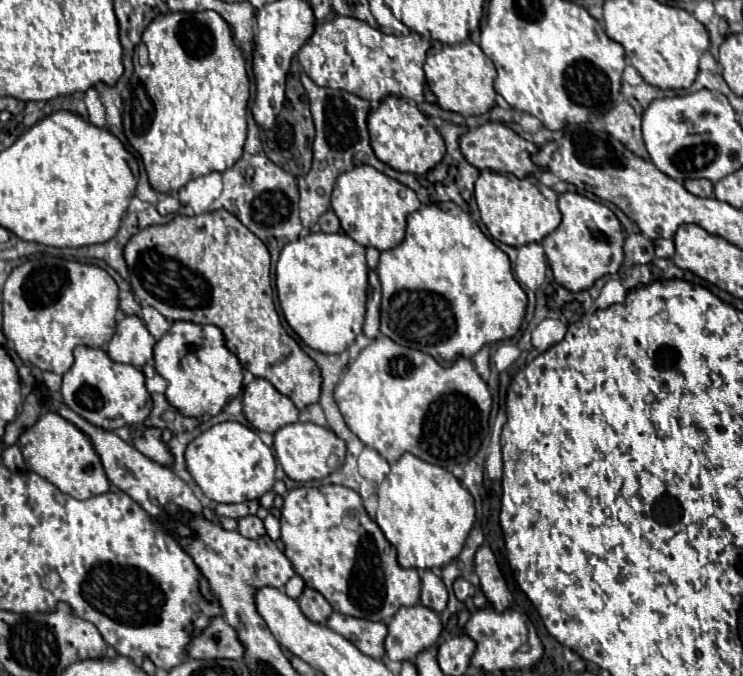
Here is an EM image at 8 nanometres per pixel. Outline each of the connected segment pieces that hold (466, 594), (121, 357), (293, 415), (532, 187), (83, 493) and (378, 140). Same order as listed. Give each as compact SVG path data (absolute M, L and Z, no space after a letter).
M457 579L457 581L453 583L453 591L455 591L455 597L457 597L459 601L467 601L469 597L473 597L475 587L473 587L471 583L467 583L465 579Z
M125 317L117 329L113 339L109 341L107 355L115 363L129 363L135 367L143 367L153 357L155 337L147 331L139 317Z
M253 379L245 387L243 413L257 431L265 433L275 433L277 429L299 419L299 411L293 401L281 395L265 379Z
M485 169L475 181L475 199L489 235L495 241L511 247L541 243L543 237L553 233L561 223L557 193L539 183L535 177L517 179L511 173L495 173Z
M43 413L43 417L39 417L33 427L21 433L17 445L23 453L27 469L45 477L63 493L75 499L91 499L109 491L109 479L105 477L101 459L97 457L97 453L93 453L93 445L89 445L89 439L85 437L85 433L81 433L75 425L71 425L57 413Z
M385 97L377 111L373 111L367 119L371 147L375 155L387 163L389 167L405 173L425 175L429 169L437 167L445 157L445 143L435 129L435 125L421 113L421 109L399 97Z

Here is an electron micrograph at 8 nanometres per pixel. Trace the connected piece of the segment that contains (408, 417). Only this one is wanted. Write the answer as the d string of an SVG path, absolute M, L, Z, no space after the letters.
M383 335L365 347L359 357L347 367L335 387L335 401L345 417L347 427L367 447L379 451L387 463L395 463L403 453L411 453L427 463L445 469L451 469L453 465L465 465L479 451L481 441L489 429L487 421L493 403L485 381L479 377L469 359L461 357L451 367L443 367L433 357L397 345Z

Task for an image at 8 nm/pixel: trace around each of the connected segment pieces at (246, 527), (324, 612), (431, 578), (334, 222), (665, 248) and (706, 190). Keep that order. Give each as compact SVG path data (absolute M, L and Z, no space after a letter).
M247 515L247 517L239 519L239 533L247 539L259 539L265 535L263 521L257 515Z
M311 587L303 589L297 603L299 603L301 611L305 613L305 617L315 623L325 623L329 619L329 615L333 613L333 607L329 605L329 601L319 591L315 591Z
M423 571L421 575L421 605L433 609L435 613L441 613L447 607L447 589L433 571Z
M331 209L319 219L319 229L323 233L337 233L339 231L339 219L337 219L337 215Z
M657 239L655 241L655 253L657 257L665 257L665 259L671 259L675 255L675 245L671 239Z
M689 179L683 183L685 189L697 197L715 197L713 195L713 185L707 181L707 179Z

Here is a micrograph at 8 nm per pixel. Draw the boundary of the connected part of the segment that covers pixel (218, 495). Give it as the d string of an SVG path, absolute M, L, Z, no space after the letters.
M237 421L213 425L197 439L193 439L185 451L185 463L203 495L217 503L243 503L247 499L259 499L271 491L275 483L273 451L259 439L253 429Z

